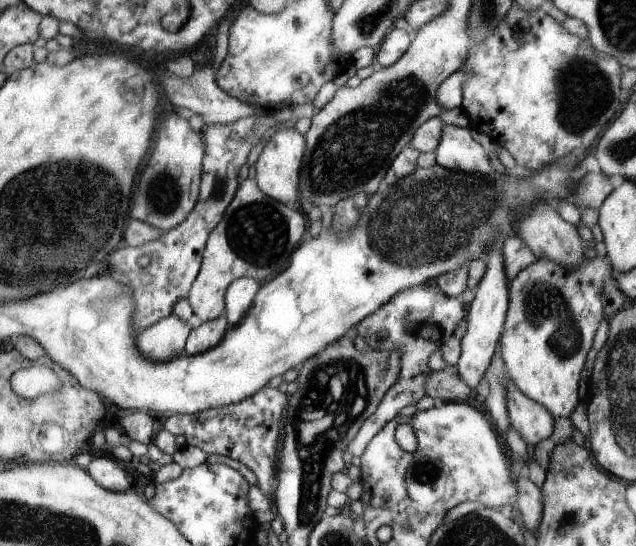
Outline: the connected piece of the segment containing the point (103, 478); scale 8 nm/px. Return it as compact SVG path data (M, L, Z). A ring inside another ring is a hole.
M95 454L93 456L89 466L87 466L86 471L97 481L97 484L103 486L103 488L109 489L113 492L125 492L131 489L129 482L127 481L127 476L125 471L123 471L117 462L116 458L110 458L105 456L100 456Z

